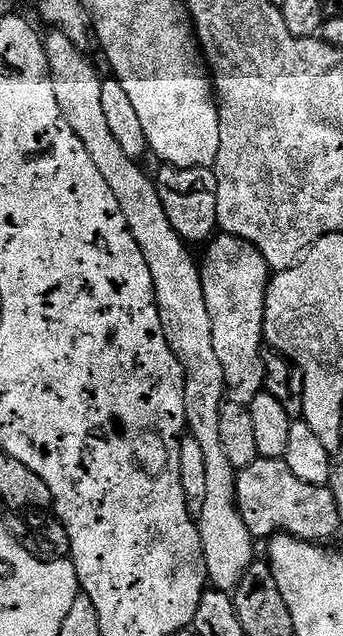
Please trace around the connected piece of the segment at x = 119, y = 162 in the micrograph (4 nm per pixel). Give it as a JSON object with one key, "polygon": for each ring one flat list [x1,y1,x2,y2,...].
{"polygon":[[49,30,43,36,44,52,48,68,52,74,54,85,54,97,58,97,58,109,62,109,62,117,78,133,78,141,86,145,86,153,94,160,94,165,102,172,102,178,110,190,114,192,114,198,118,205,122,205,122,217,126,217,126,225,130,229,132,239,138,241,138,255,150,265,150,277,154,281,154,293,156,294,156,308,162,321,162,329,166,333,166,341,170,349,178,357,178,361,184,370,184,422,187,434,198,441,198,445,204,454,206,461,206,497,202,504,202,513,198,516,198,526,202,537,202,553,206,557,206,569,208,570,208,582,215,590,235,592,238,581,246,573,252,562,257,558,257,540,252,538,250,529,246,529,246,521,242,519,242,513,236,507,236,473,238,468,230,465,226,452,222,450,222,436,218,426,218,413,220,406,226,401,223,369,214,354,213,334,211,332,210,315,206,309,206,298,203,297,202,277,200,276,201,264,192,256,193,248,177,233,174,225,170,225,170,217,166,217,166,209,162,209,162,197,158,197,156,180,151,174,140,168,141,164,135,159,126,157,122,145,110,133,110,125,106,121,106,113,102,109,102,75,92,68,90,60,84,56,85,52,66,33]]}

